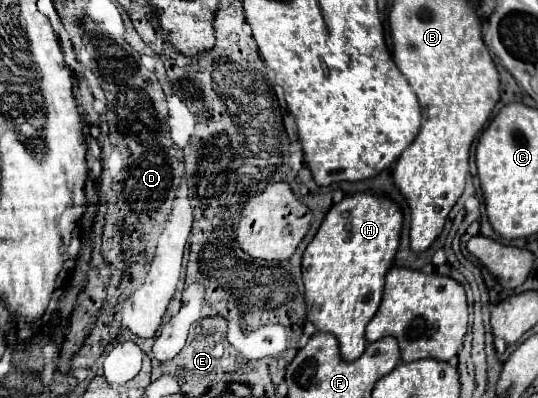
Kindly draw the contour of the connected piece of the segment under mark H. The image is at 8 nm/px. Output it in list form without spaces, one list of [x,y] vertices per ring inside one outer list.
[[[356,193],[350,197],[344,197],[336,207],[328,211],[324,217],[316,237],[310,241],[310,245],[304,251],[302,257],[302,281],[304,281],[304,301],[306,301],[306,317],[314,323],[314,327],[320,333],[330,333],[338,339],[340,345],[340,357],[344,361],[356,361],[364,349],[364,329],[378,311],[382,289],[384,289],[384,277],[392,265],[392,259],[398,249],[400,239],[400,227],[402,227],[402,213],[386,197],[374,197],[368,193]]]

